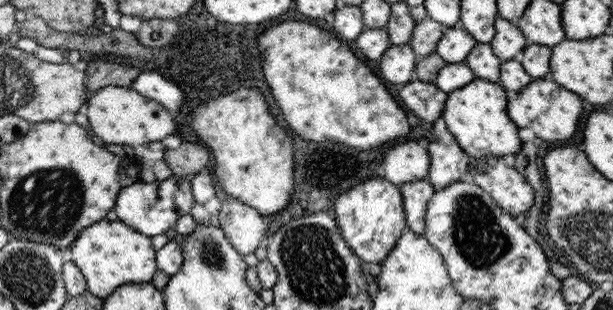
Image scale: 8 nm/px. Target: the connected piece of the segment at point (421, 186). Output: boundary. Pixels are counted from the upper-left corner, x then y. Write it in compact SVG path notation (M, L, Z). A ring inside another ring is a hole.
M419 179L411 183L401 183L398 190L402 197L406 230L423 236L425 207L434 192L431 183L428 179L423 179L423 181Z

